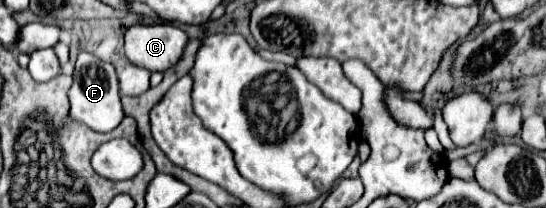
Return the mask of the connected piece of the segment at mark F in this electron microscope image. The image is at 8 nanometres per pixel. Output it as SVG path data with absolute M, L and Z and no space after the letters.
M80 52L76 60L74 70L74 84L68 92L70 98L70 114L68 118L74 122L82 122L94 132L112 132L120 120L124 118L122 106L120 106L120 90L118 90L118 78L114 72L114 66L108 62L102 62L90 52Z

